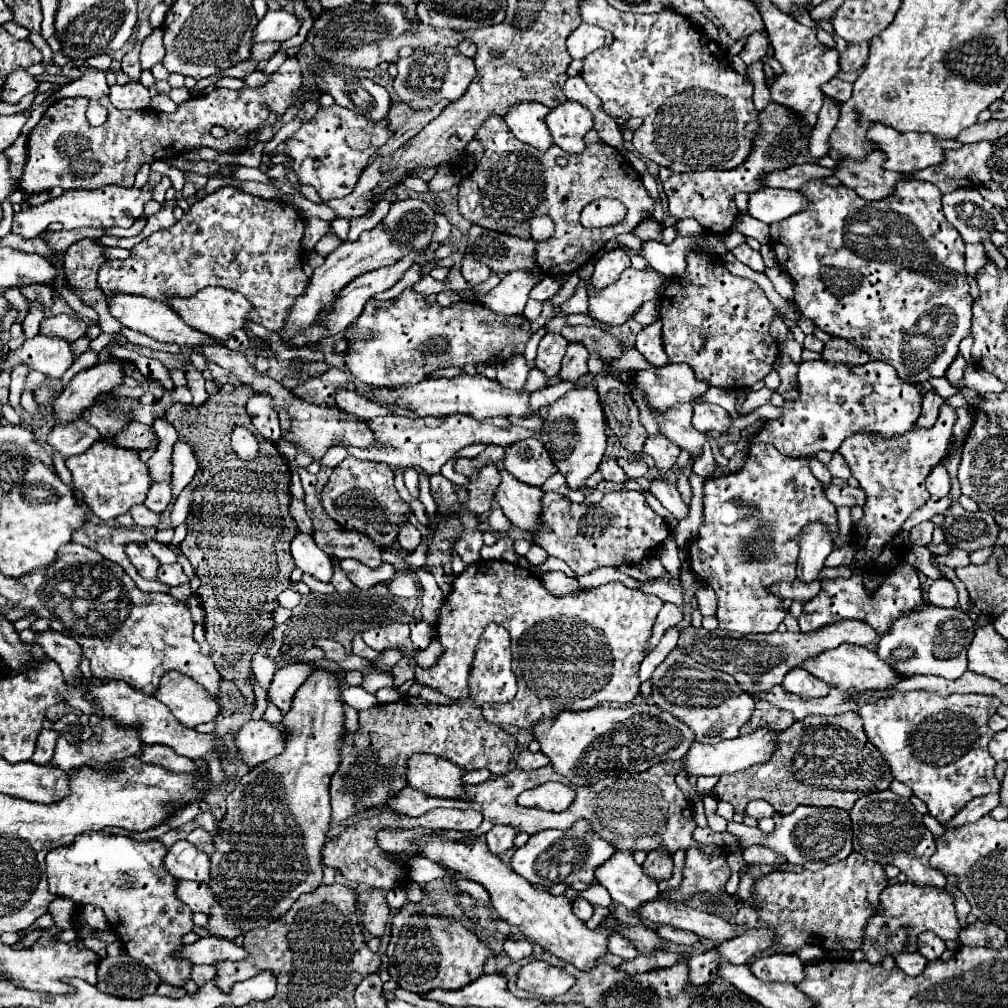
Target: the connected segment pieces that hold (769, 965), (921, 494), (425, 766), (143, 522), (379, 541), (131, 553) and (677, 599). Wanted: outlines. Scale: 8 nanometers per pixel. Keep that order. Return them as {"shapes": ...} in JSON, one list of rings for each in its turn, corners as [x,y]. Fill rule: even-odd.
{"shapes":[[[[771,955],[771,957],[763,957],[757,959],[751,965],[751,971],[757,975],[757,979],[765,981],[765,983],[801,983],[805,979],[805,971],[803,971],[803,963],[797,955]]],[[[945,401],[939,409],[939,419],[935,427],[931,427],[931,431],[919,431],[919,427],[913,427],[899,439],[851,435],[841,443],[839,453],[847,461],[853,477],[859,481],[859,487],[867,493],[867,503],[863,507],[865,517],[853,527],[853,547],[857,561],[863,559],[869,563],[871,569],[877,571],[881,571],[883,565],[889,569],[901,561],[901,553],[893,547],[893,537],[899,533],[903,521],[915,509],[923,507],[929,499],[929,493],[925,491],[925,479],[939,463],[939,453],[947,451],[955,419],[955,409]]],[[[417,753],[407,759],[405,779],[411,787],[425,791],[427,795],[459,799],[463,795],[463,773],[465,771],[455,767],[451,761],[429,753]]],[[[145,505],[131,507],[131,517],[137,527],[155,527],[161,519],[161,515],[153,515],[153,511],[147,511]]],[[[345,457],[331,473],[327,485],[321,491],[321,503],[329,519],[333,519],[341,531],[357,531],[375,541],[377,547],[393,547],[399,525],[407,521],[413,509],[399,497],[393,487],[391,467],[385,463],[359,461],[355,457]]],[[[127,543],[125,553],[127,553],[127,557],[131,559],[131,563],[137,567],[137,571],[139,571],[139,575],[141,575],[143,579],[157,579],[159,561],[157,561],[157,557],[147,549],[147,545]]],[[[667,573],[661,579],[655,579],[651,583],[641,583],[641,589],[645,593],[655,593],[661,601],[673,603],[679,609],[683,609],[683,587],[679,579],[671,579]]]]}

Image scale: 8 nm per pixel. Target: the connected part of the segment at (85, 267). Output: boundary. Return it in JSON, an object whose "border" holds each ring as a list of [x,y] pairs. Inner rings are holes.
{"border":[[[83,239],[83,241],[77,241],[77,243],[73,243],[73,245],[67,249],[67,253],[65,253],[65,257],[63,257],[63,271],[65,271],[67,283],[71,283],[71,287],[79,287],[79,291],[77,291],[75,295],[99,313],[99,317],[101,317],[101,325],[109,325],[109,329],[103,329],[105,333],[119,333],[119,335],[123,335],[129,343],[135,343],[135,345],[141,345],[141,347],[149,347],[149,349],[155,349],[155,351],[179,353],[179,345],[175,345],[175,343],[161,343],[161,341],[157,341],[157,339],[153,339],[153,337],[149,337],[149,335],[145,335],[145,333],[127,329],[127,327],[123,327],[115,317],[109,315],[106,296],[100,287],[97,287],[97,271],[99,271],[99,267],[101,267],[103,261],[105,261],[105,257],[103,257],[103,249],[105,249],[105,247],[97,245],[95,239]]]}

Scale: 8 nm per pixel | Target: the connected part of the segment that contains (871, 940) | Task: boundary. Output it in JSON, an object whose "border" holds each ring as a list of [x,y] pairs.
{"border":[[[911,881],[907,883],[895,883],[889,885],[881,893],[881,913],[871,917],[869,925],[865,927],[865,961],[869,963],[881,963],[883,957],[897,955],[903,951],[917,951],[917,937],[923,931],[935,931],[943,941],[947,939],[957,939],[961,925],[957,921],[955,905],[953,905],[953,895],[945,889],[937,887],[919,887]]]}

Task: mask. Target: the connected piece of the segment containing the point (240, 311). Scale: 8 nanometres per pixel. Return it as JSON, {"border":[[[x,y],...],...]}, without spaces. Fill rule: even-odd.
{"border":[[[205,287],[201,291],[197,291],[195,295],[189,297],[173,297],[167,301],[169,307],[173,307],[177,311],[177,315],[193,329],[225,341],[235,329],[241,329],[247,323],[247,313],[251,311],[251,303],[247,299],[243,299],[243,295],[235,293],[235,291],[227,291],[223,287]]]}

